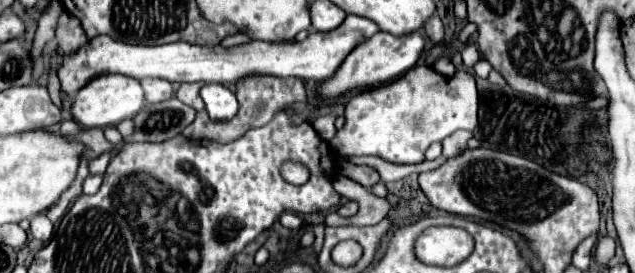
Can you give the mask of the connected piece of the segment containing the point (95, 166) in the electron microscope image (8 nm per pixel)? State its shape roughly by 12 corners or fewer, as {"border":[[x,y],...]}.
{"border":[[105,151],[103,155],[89,161],[91,175],[95,173],[103,175],[111,153]]}

